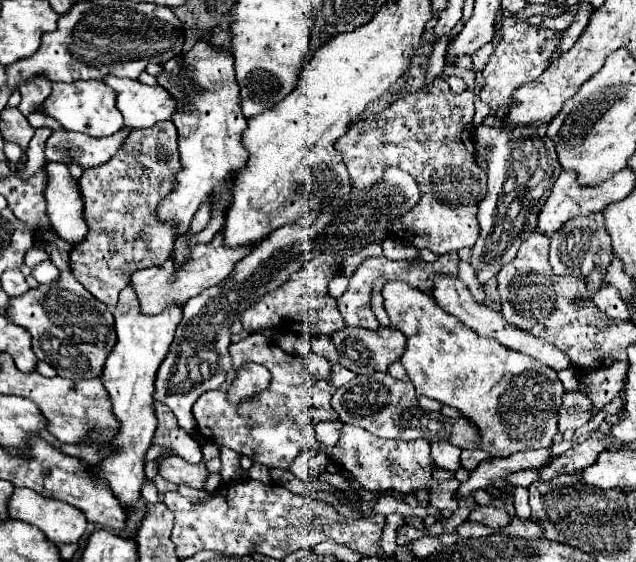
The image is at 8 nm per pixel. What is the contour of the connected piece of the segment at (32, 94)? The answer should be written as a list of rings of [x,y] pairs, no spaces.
[[[43,74],[33,76],[33,78],[29,78],[29,80],[25,80],[25,82],[19,84],[19,92],[21,92],[19,110],[25,116],[29,116],[33,112],[33,108],[49,96],[49,92],[51,92],[51,80],[47,76],[43,76]]]

